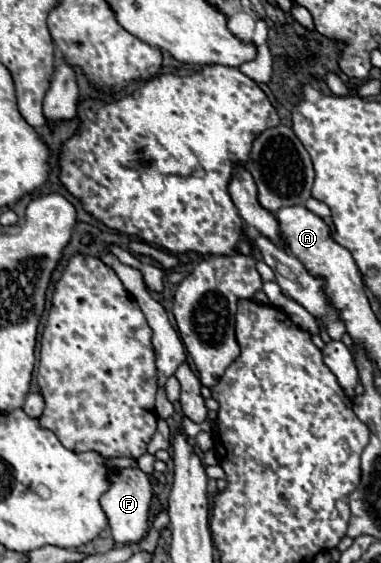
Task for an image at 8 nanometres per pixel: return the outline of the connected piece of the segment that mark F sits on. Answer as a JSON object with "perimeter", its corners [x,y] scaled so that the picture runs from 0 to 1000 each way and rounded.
{"perimeter":[[[307,831],[286,842],[286,870],[265,881],[265,902],[281,913],[291,948],[307,963],[365,963],[391,938],[391,895],[402,885],[391,849],[365,831]]]}

